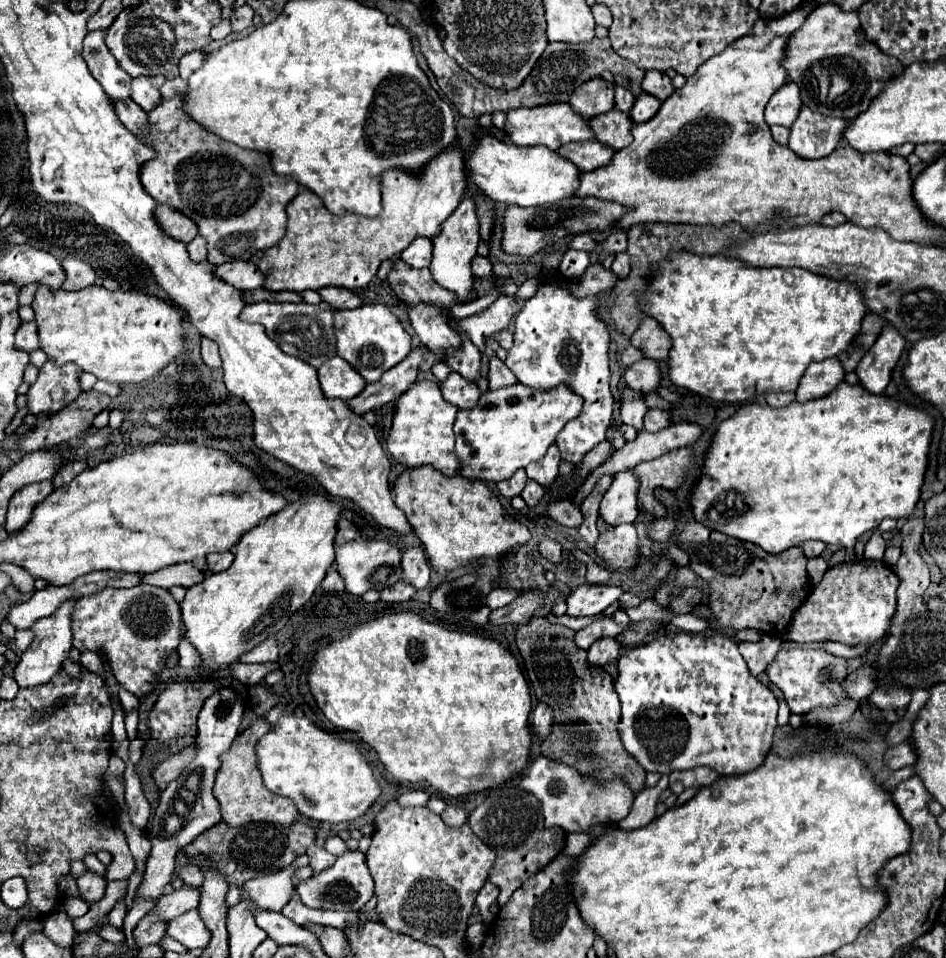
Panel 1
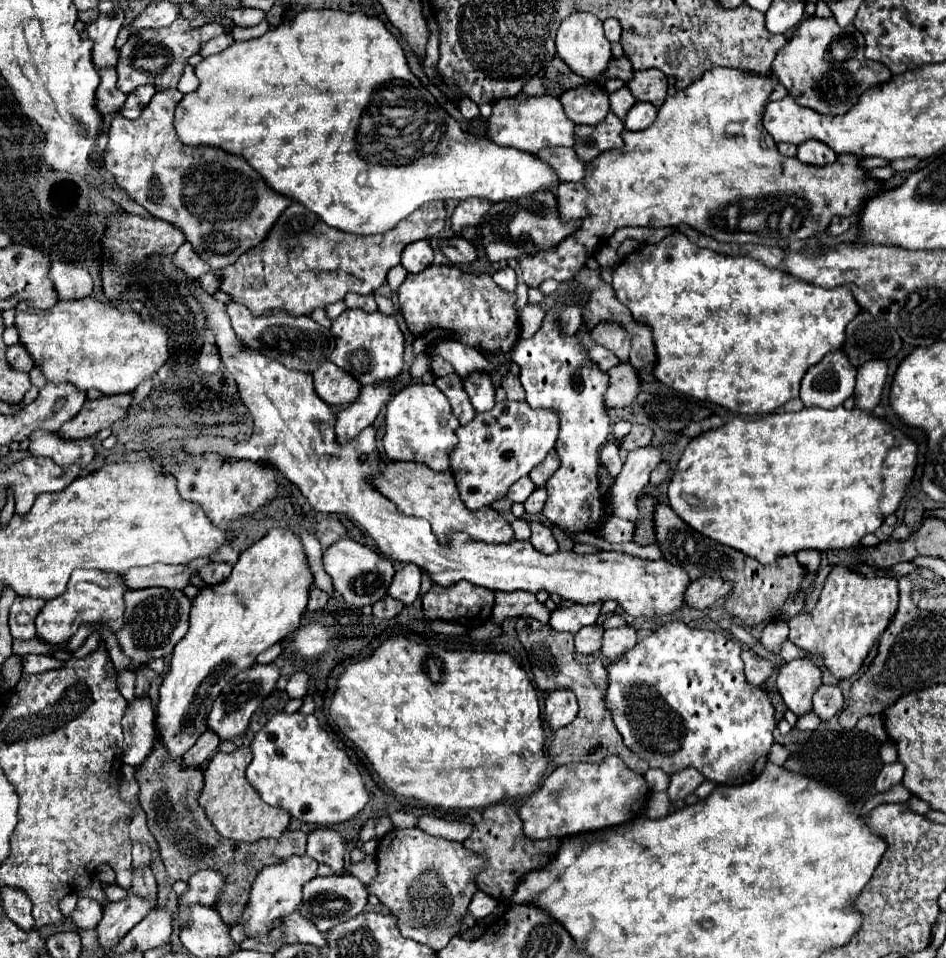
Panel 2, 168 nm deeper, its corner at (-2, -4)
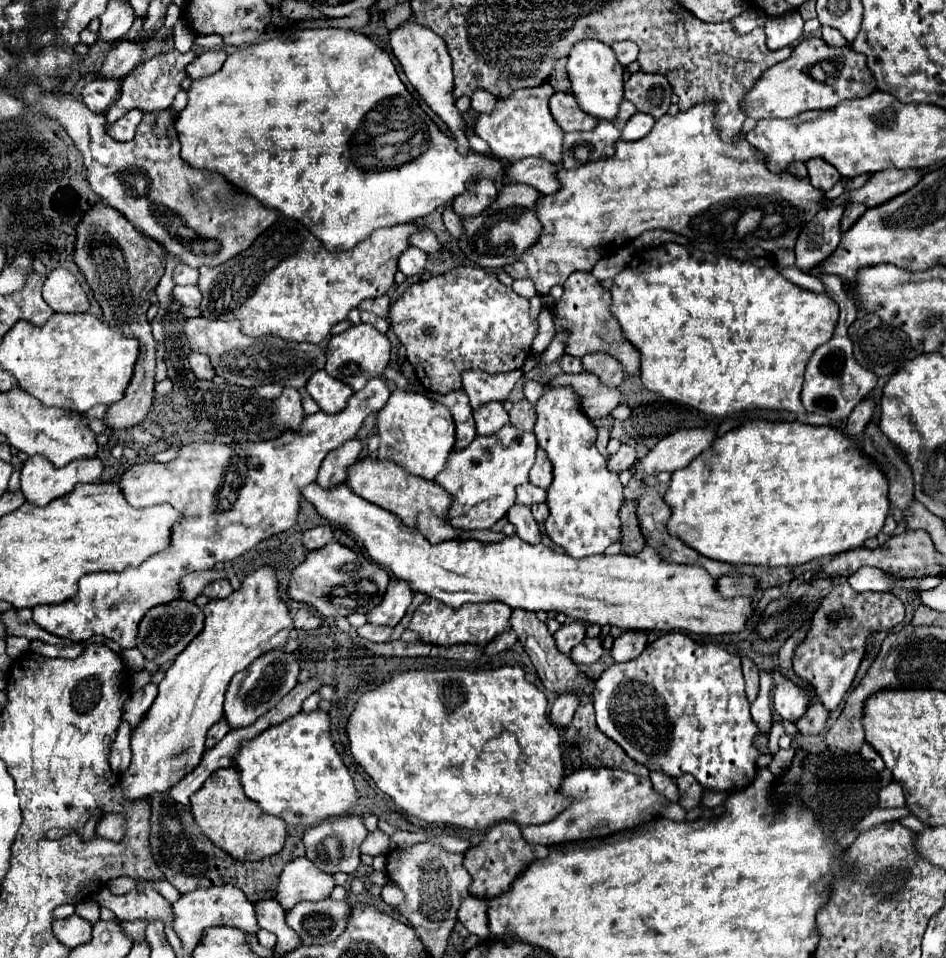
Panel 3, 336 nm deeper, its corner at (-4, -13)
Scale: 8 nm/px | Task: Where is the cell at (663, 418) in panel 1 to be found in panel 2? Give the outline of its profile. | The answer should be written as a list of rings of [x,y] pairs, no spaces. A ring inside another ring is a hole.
[[[634,425],[632,431],[620,441],[620,449],[634,451],[638,447],[648,447],[652,441],[652,431],[646,425]]]

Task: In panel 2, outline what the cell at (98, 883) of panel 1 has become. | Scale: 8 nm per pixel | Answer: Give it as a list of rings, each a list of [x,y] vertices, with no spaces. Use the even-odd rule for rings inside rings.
[[[80,897],[74,913],[70,913],[70,921],[80,929],[94,929],[102,919],[102,907],[90,899],[90,897]]]

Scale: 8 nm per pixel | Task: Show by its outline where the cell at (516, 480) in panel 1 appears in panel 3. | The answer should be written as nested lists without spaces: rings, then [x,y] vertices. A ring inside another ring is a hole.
[[[532,484],[518,486],[518,490],[516,490],[516,502],[524,504],[524,506],[532,506],[536,502],[546,502],[546,490],[542,490],[538,486],[532,486]]]

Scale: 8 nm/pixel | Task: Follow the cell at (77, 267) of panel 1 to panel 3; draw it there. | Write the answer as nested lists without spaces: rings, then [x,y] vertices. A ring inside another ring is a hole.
[[[64,268],[52,270],[42,286],[42,296],[54,312],[88,312],[90,300],[80,282]]]

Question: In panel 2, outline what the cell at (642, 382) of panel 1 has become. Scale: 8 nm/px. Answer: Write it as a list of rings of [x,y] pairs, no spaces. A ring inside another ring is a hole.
[[[630,363],[608,369],[610,385],[606,391],[606,407],[626,407],[640,393],[640,379]]]

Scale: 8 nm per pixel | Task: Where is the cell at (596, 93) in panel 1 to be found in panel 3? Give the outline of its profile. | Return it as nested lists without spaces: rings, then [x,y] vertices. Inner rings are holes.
[[[570,90],[552,94],[550,112],[552,112],[554,120],[560,122],[560,128],[566,132],[594,130],[598,124],[598,118],[594,118],[592,114],[586,114]]]

